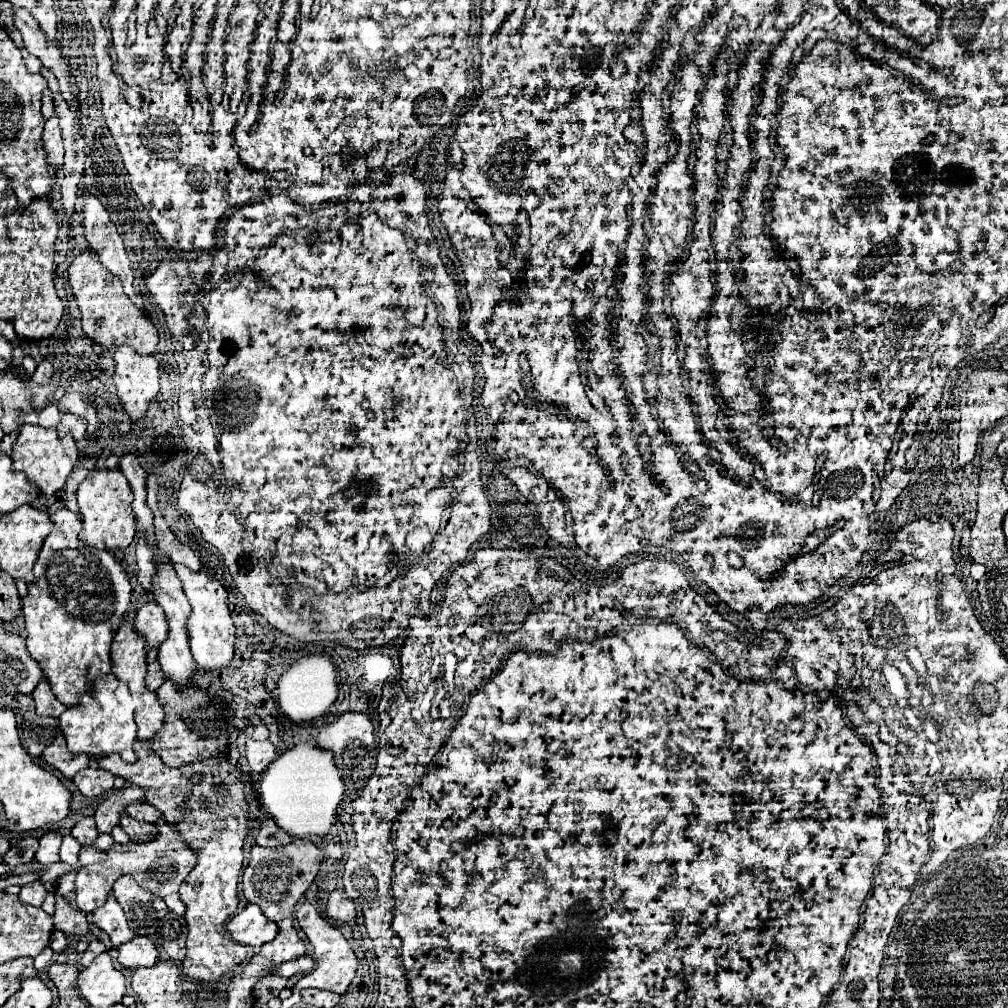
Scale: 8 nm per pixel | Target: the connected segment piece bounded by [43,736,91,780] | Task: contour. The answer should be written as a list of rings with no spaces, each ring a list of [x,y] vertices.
[[[57,736],[57,740],[49,748],[45,748],[43,760],[49,766],[57,768],[67,780],[71,780],[75,776],[75,772],[79,772],[79,770],[83,770],[83,768],[87,768],[91,764],[89,756],[81,756],[81,754],[69,752],[63,736]]]

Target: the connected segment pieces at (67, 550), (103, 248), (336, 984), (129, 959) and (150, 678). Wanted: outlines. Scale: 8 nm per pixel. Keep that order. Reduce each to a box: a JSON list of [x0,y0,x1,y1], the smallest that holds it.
[[23,508,131,706],[83,194,137,298],[295,904,357,994],[117,936,159,970],[147,648,165,692]]

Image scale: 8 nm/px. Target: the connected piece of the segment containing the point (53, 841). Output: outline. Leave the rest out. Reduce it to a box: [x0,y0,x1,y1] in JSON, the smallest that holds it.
[35,832,61,866]

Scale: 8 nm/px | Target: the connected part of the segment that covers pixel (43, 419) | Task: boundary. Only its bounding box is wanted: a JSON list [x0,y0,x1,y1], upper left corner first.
[39,404,61,426]

